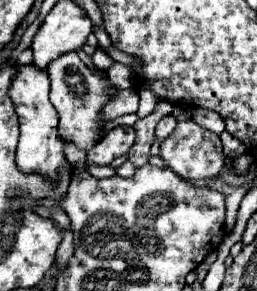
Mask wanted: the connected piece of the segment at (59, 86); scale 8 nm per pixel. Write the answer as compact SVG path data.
M70 52L70 54L56 58L48 66L48 76L50 76L50 82L52 82L50 102L60 116L58 134L62 138L62 142L70 142L76 148L88 152L94 144L98 144L102 140L104 120L102 120L100 114L102 114L102 108L106 106L106 102L114 94L118 94L118 90L110 84L110 80L106 76L98 76L96 68L88 68L78 58L76 52Z

